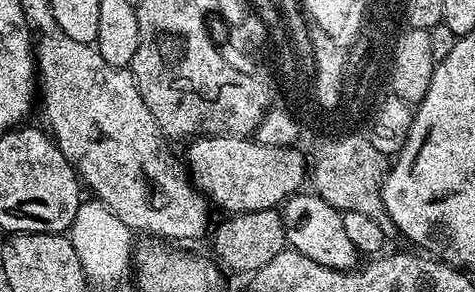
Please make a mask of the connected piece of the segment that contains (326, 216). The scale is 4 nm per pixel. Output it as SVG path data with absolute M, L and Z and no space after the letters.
M300 192L295 197L288 198L281 213L285 242L290 249L295 250L301 256L309 256L309 260L313 260L330 270L351 272L356 269L355 261L360 261L361 255L359 250L353 248L353 243L349 241L342 213L331 207L318 194Z

